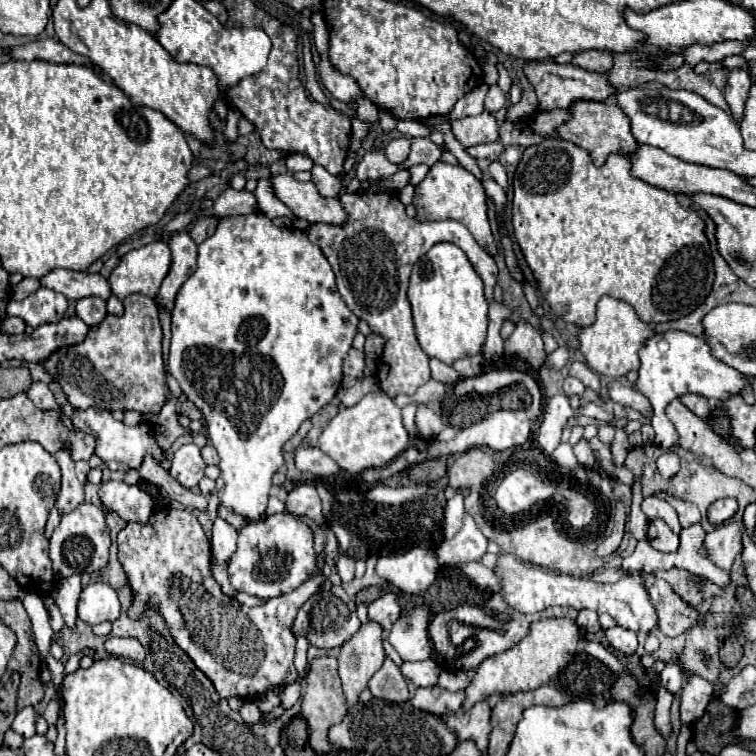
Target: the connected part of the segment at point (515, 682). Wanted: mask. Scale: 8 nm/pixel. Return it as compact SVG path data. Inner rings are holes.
M555 617L555 619L539 619L531 623L529 633L511 649L497 653L483 661L483 665L477 667L477 675L467 687L467 699L465 705L471 707L473 703L485 699L485 695L493 693L515 693L515 691L527 691L527 689L537 689L543 685L543 681L551 681L557 677L561 669L567 667L567 663L579 653L593 655L595 659L603 661L607 667L611 667L615 673L623 671L623 665L609 653L605 647L599 647L599 643L587 641L579 629L579 625L573 619L567 617Z

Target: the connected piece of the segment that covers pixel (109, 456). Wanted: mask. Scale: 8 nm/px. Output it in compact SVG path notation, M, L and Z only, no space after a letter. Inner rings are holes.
M87 409L87 411L81 411L85 415L85 431L89 431L95 439L97 439L97 447L95 447L95 455L101 457L101 461L111 469L111 471L129 471L129 469L139 469L143 459L149 455L153 457L157 463L163 461L165 453L163 449L159 447L157 443L157 433L153 429L153 425L149 423L139 423L135 427L129 427L125 425L123 421L117 421L113 419L111 411L105 411L105 409Z

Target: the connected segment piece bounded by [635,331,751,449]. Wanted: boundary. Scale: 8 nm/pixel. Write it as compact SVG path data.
M665 331L655 333L639 351L641 353L641 367L639 367L639 379L637 389L651 401L653 405L653 417L651 425L655 429L655 445L663 449L679 447L679 433L673 425L669 425L669 419L665 415L665 407L669 401L681 397L683 393L699 393L703 397L709 397L713 401L727 401L733 395L741 395L741 391L751 385L749 377L739 373L737 369L729 367L727 363L719 361L703 337L695 337L683 331Z

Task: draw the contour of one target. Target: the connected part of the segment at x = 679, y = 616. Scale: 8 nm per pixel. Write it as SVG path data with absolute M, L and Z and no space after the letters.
M639 571L639 575L643 577L653 607L657 609L657 621L663 635L677 637L685 633L689 627L699 623L699 613L691 609L679 595L675 595L675 591L667 581L647 571Z

